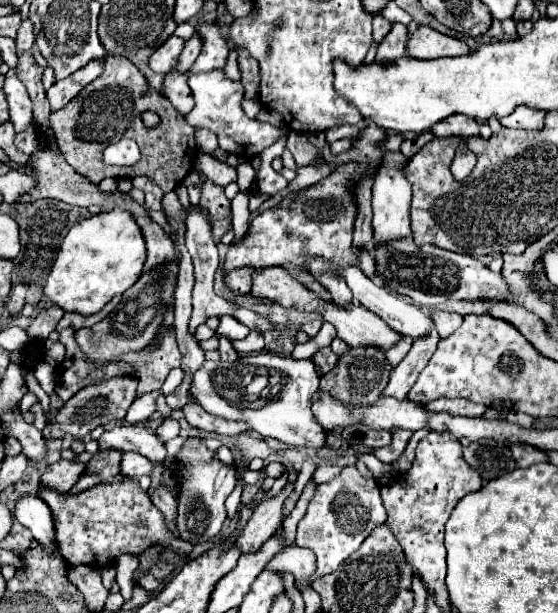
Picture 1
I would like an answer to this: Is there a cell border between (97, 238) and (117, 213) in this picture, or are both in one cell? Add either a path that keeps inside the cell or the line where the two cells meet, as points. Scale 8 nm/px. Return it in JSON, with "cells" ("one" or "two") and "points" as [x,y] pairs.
{"cells":"one","points":[[113,229]]}

